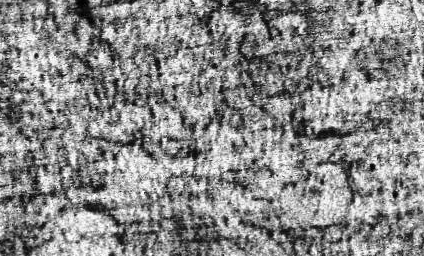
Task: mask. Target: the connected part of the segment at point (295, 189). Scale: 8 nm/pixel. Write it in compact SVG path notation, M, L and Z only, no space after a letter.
M324 162L320 166L316 166L308 178L302 178L300 182L288 184L284 186L280 192L276 192L272 196L272 208L276 212L276 216L282 220L286 232L292 238L308 238L308 240L316 240L324 234L326 228L338 224L342 220L342 216L348 210L352 192L350 192L350 182L346 172L342 170L340 164L334 162Z

